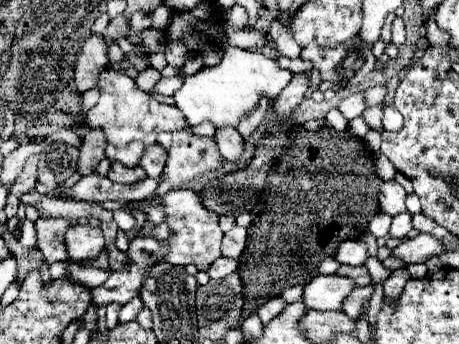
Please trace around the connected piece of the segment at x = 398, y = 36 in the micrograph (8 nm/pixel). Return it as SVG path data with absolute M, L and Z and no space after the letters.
M396 17L396 19L394 19L394 23L392 23L392 43L394 43L396 47L402 47L402 45L404 45L404 41L406 41L404 21L402 21L400 17Z

